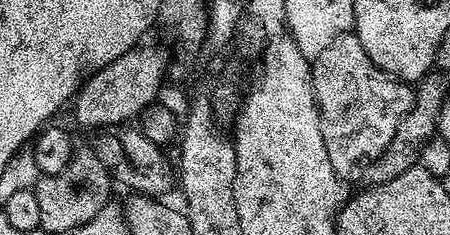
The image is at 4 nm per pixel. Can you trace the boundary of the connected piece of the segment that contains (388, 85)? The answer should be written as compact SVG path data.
M350 31L339 35L324 51L312 58L313 94L317 100L317 110L321 118L319 127L323 131L323 143L327 143L327 159L331 159L331 167L339 179L349 177L360 170L366 163L372 162L387 147L387 143L395 137L395 131L409 110L411 89L406 82L385 73L363 51L363 43L359 43L356 32Z

